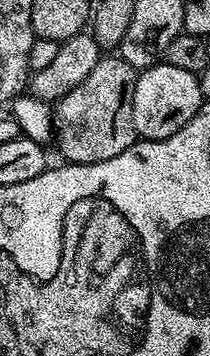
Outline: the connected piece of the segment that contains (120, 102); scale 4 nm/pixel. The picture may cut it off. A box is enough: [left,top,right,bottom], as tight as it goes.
[52,55,138,165]

